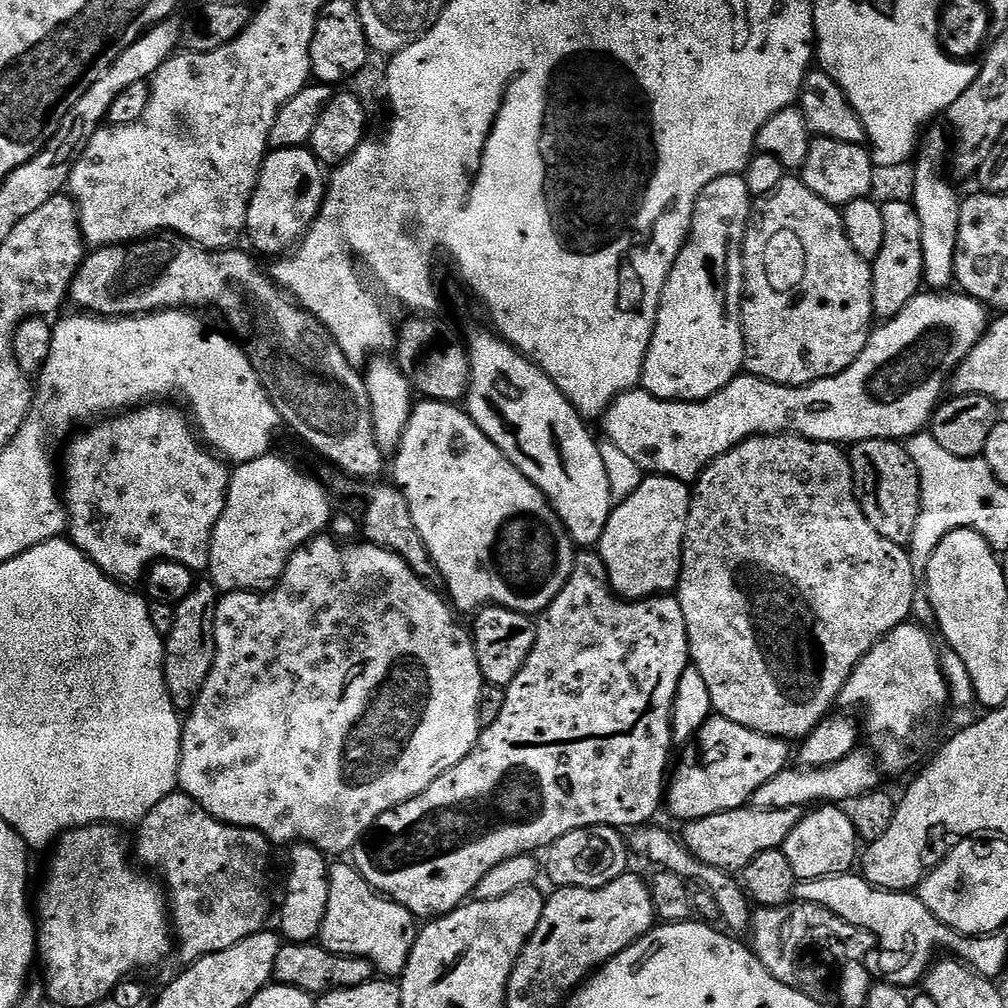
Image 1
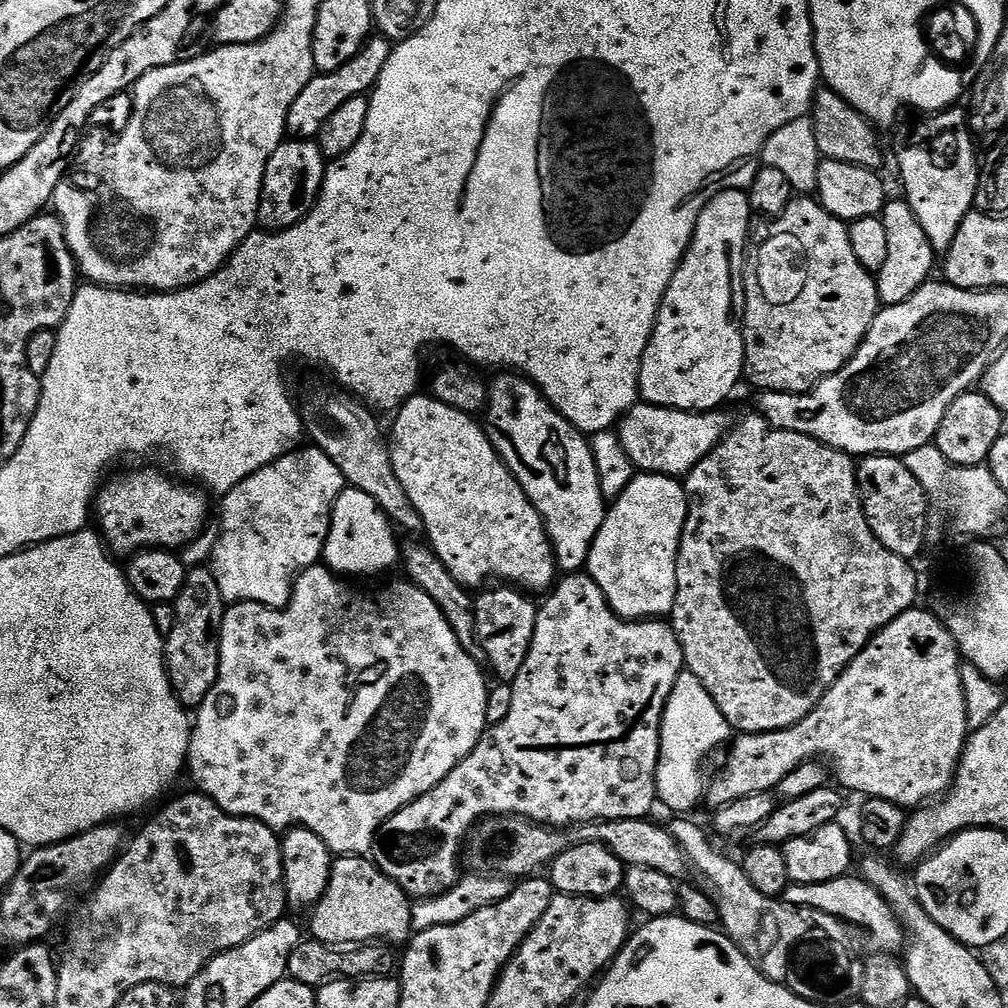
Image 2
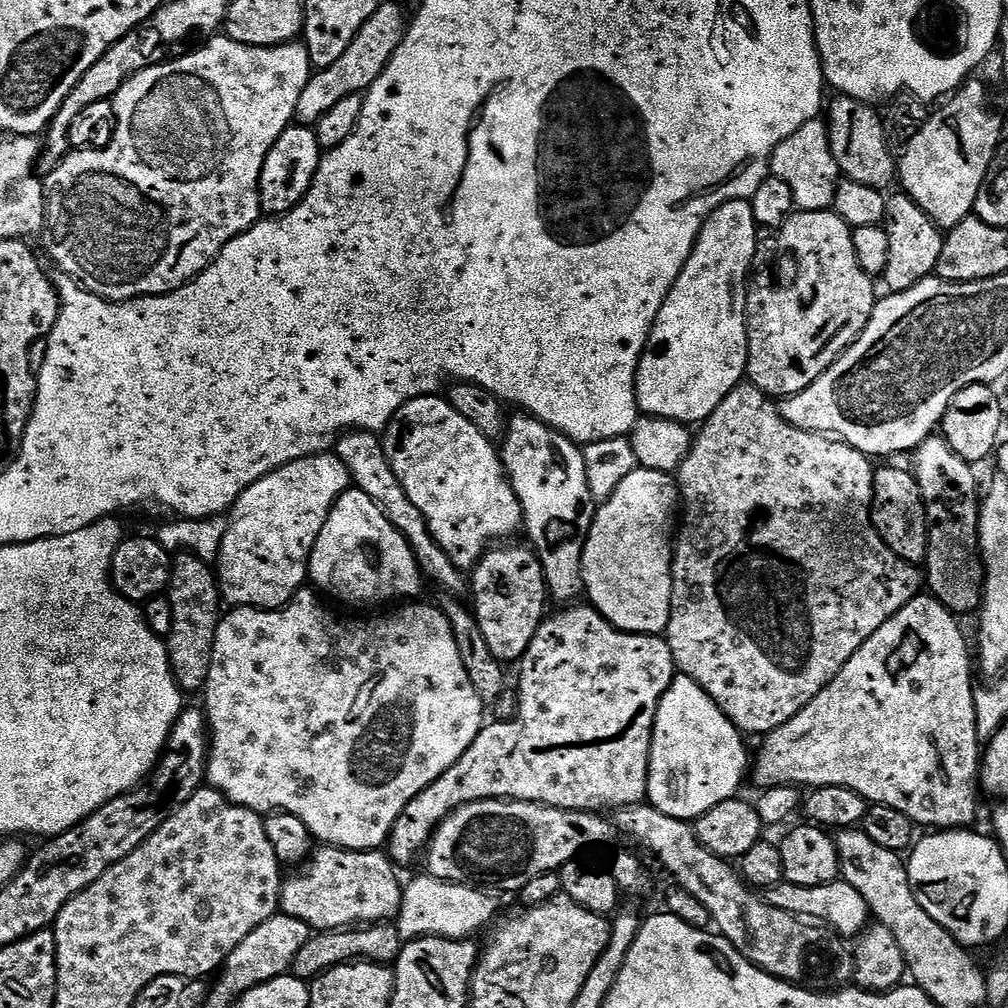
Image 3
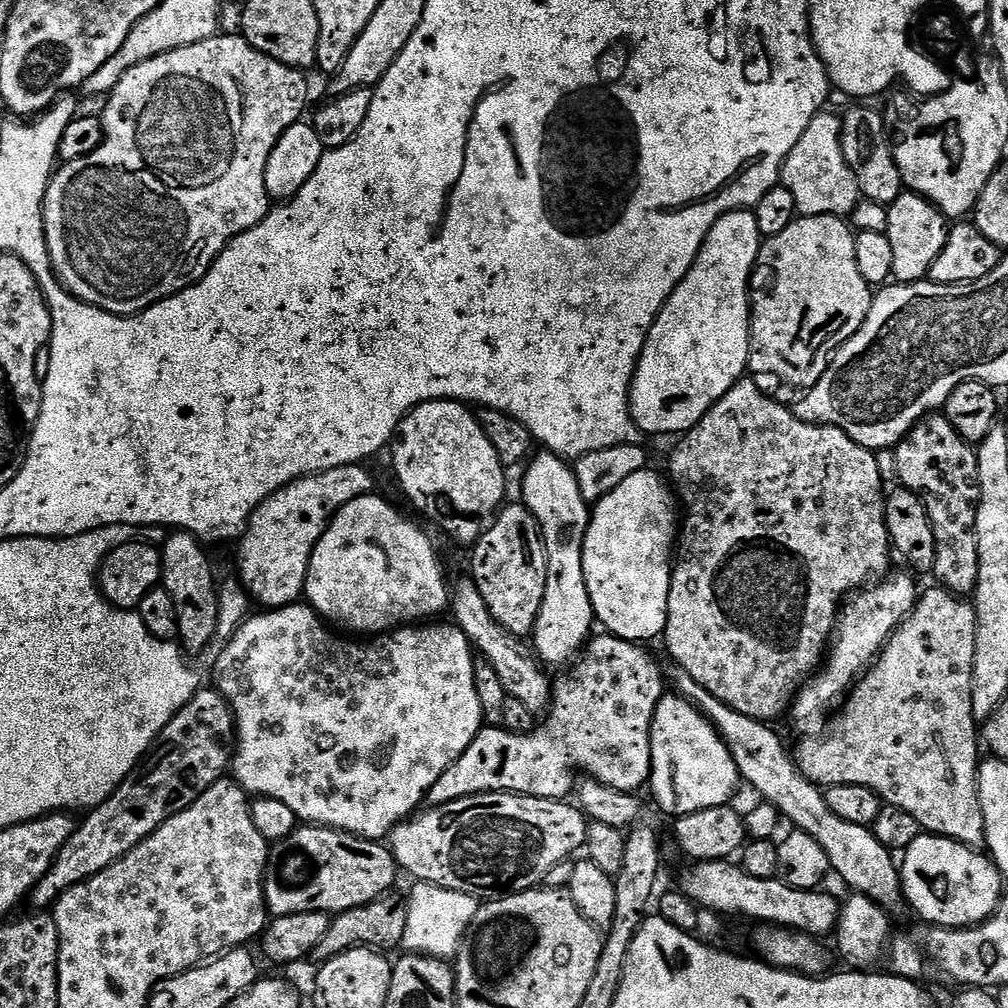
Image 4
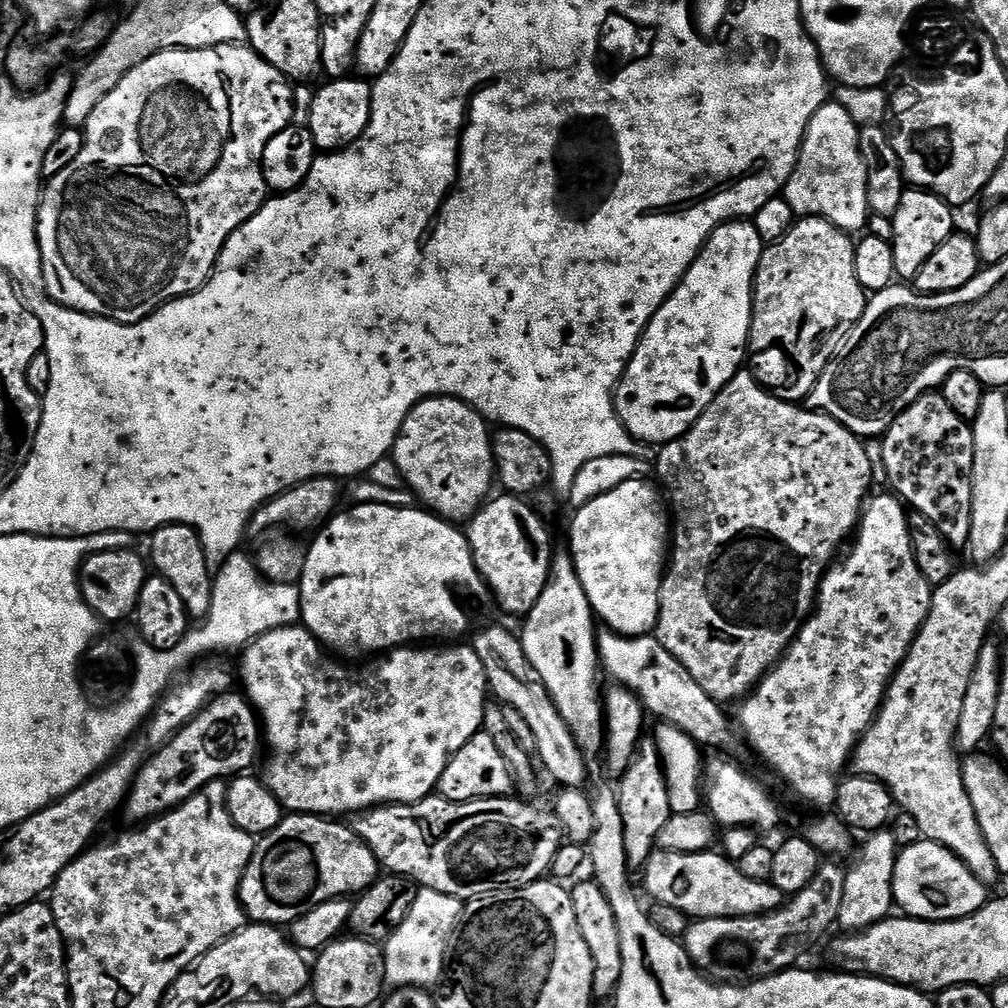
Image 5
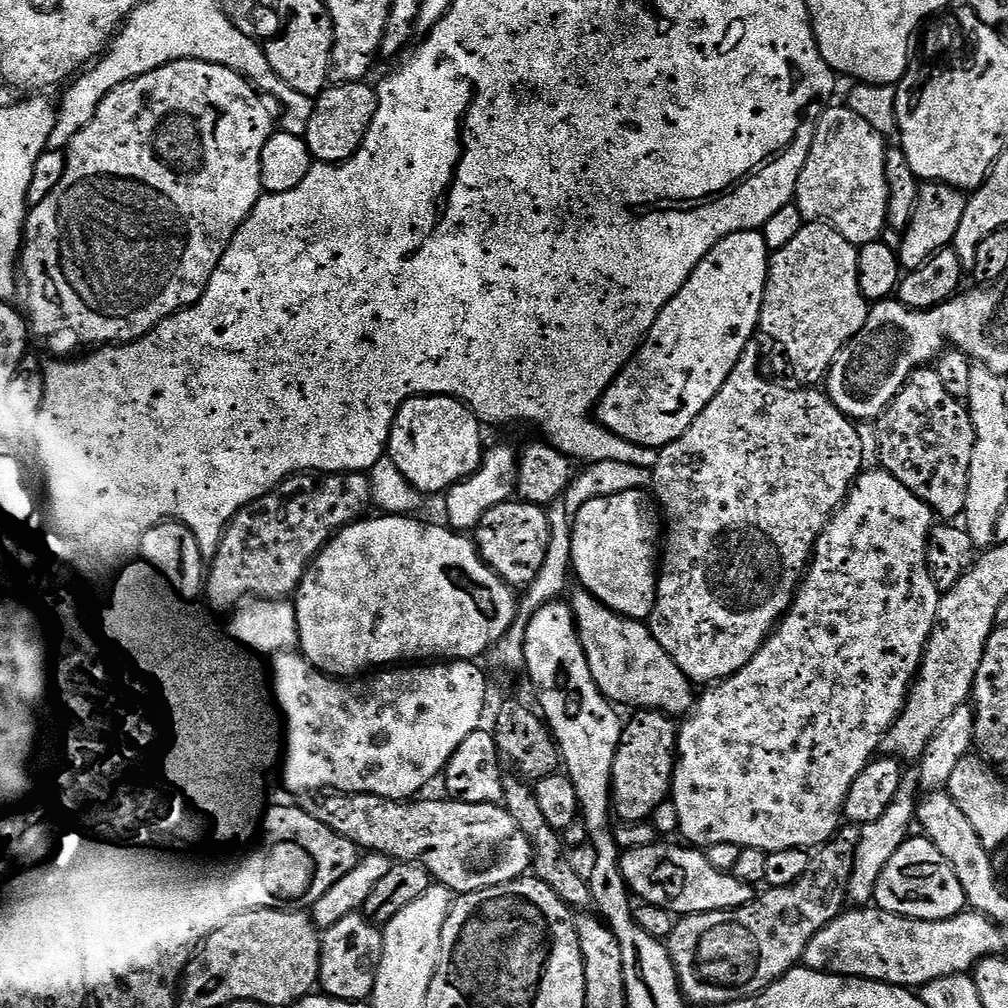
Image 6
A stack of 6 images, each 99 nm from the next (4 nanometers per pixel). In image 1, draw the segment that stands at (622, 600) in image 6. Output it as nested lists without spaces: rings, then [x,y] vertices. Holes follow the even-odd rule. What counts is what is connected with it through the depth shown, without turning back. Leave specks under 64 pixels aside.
[[[648,474],[626,502],[613,507],[598,554],[608,572],[608,583],[621,600],[650,600],[671,593],[679,585],[689,499],[690,488],[685,481]]]

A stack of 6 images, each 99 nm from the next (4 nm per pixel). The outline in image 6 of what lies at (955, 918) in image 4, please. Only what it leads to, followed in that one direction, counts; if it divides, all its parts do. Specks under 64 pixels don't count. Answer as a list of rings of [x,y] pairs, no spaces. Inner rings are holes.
[[[919,839],[905,840],[898,854],[886,862],[886,870],[882,870],[878,878],[875,907],[899,916],[909,916],[912,920],[945,920],[957,916],[966,908],[962,882],[958,882],[958,874],[954,874],[931,840]]]

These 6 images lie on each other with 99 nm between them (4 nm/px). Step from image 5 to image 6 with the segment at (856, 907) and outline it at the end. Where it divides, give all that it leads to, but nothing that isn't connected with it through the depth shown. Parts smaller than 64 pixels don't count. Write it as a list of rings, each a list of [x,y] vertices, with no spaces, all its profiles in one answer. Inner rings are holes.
[[[908,782],[901,783],[898,794],[890,802],[890,806],[886,806],[886,812],[876,822],[870,822],[860,828],[860,841],[854,854],[848,887],[848,899],[853,905],[868,906],[873,903],[878,878],[882,870],[886,870],[886,862],[890,862],[890,858],[898,854],[904,841],[909,839],[911,832],[908,831],[911,830],[912,824],[914,828],[917,803],[918,795],[916,796],[915,790],[908,785]]]

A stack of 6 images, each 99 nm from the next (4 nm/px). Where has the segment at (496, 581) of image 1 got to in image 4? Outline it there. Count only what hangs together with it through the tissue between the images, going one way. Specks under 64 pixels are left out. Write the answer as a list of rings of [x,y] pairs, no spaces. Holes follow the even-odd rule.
[[[428,400],[413,408],[396,427],[391,452],[396,480],[409,502],[460,544],[475,544],[482,525],[505,503],[506,470],[473,409],[463,403]]]

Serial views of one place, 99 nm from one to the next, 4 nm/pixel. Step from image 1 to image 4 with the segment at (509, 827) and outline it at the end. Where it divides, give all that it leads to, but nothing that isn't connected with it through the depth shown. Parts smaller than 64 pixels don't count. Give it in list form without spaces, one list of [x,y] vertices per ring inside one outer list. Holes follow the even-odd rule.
[[[611,634],[603,635],[593,635],[587,641],[583,651],[579,653],[578,659],[572,664],[574,665],[573,668],[565,676],[560,676],[557,680],[555,677],[554,683],[550,688],[550,707],[546,712],[548,721],[541,728],[539,725],[535,731],[519,733],[510,732],[503,726],[481,727],[480,733],[474,738],[474,742],[470,742],[468,749],[444,771],[442,778],[438,778],[438,782],[434,782],[434,786],[429,790],[426,797],[427,803],[435,806],[437,804],[445,804],[446,802],[454,802],[458,798],[477,796],[483,792],[514,792],[518,796],[537,796],[538,798],[546,798],[547,800],[563,800],[573,791],[574,779],[572,780],[572,771],[575,768],[581,768],[584,774],[587,774],[591,779],[602,782],[619,792],[635,793],[637,790],[640,790],[636,788],[642,787],[643,784],[645,787],[649,783],[652,774],[652,719],[654,718],[654,710],[658,706],[658,702],[666,694],[666,676],[660,673],[659,662],[644,649],[647,647],[630,640],[623,640]]]

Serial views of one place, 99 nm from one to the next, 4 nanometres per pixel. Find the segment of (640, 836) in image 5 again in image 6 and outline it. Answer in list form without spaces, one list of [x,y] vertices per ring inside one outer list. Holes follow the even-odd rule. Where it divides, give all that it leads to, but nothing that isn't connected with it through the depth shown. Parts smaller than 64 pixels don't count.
[[[640,710],[635,713],[636,716],[631,721],[630,719],[625,723],[624,733],[620,739],[620,745],[618,750],[614,754],[614,766],[612,767],[612,812],[614,813],[615,819],[617,821],[623,822],[625,824],[643,824],[645,822],[651,821],[660,806],[669,799],[672,790],[672,772],[676,768],[676,737],[678,735],[678,724],[675,719],[671,716],[665,716],[662,712],[657,712],[655,710]]]

